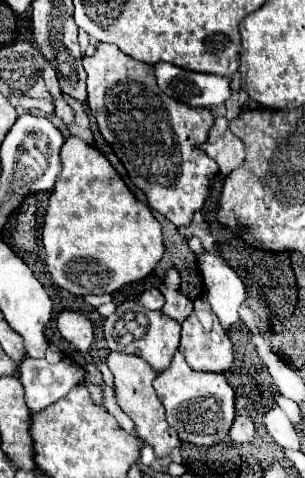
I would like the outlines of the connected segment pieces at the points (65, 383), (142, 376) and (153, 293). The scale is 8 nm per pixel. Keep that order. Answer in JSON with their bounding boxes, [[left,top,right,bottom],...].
[[21,358,85,414],[107,352,181,458],[139,288,165,310]]

